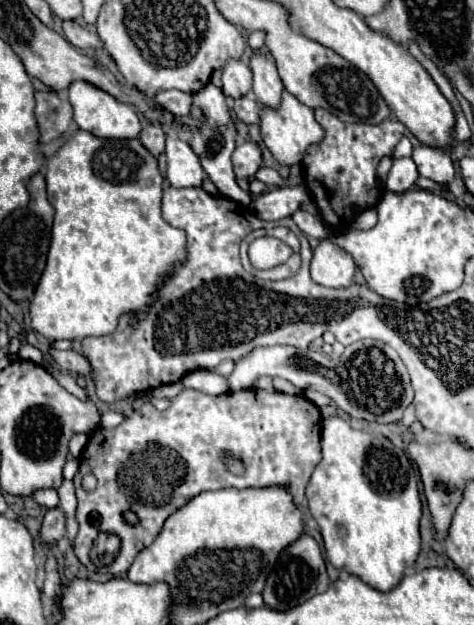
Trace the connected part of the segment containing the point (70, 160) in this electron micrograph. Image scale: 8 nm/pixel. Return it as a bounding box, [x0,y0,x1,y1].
[30,131,186,341]

